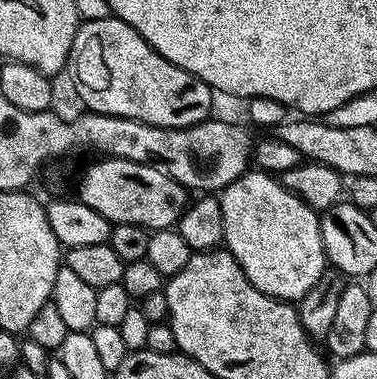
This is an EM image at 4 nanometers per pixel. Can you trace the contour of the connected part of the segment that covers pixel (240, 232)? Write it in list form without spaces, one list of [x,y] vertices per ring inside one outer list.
[[[249,171],[242,174],[238,179],[234,179],[234,183],[230,183],[225,189],[219,190],[220,206],[222,207],[222,223],[224,224],[224,245],[228,252],[234,255],[234,259],[242,267],[242,271],[246,275],[246,279],[250,279],[250,283],[254,283],[254,287],[258,291],[262,291],[266,295],[276,297],[280,301],[289,303],[299,302],[301,297],[306,295],[306,291],[310,291],[310,287],[314,287],[314,283],[318,283],[318,279],[323,277],[326,268],[326,258],[324,256],[324,248],[322,247],[322,231],[320,230],[320,219],[315,209],[312,209],[306,203],[302,203],[302,199],[298,199],[298,195],[294,195],[290,191],[286,191],[286,187],[280,182],[279,176],[263,171]]]

